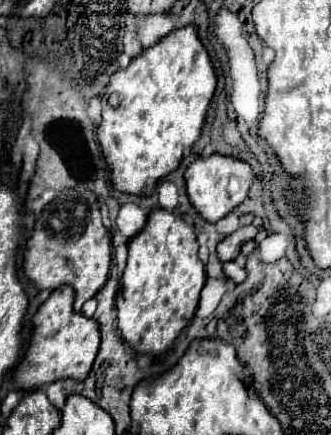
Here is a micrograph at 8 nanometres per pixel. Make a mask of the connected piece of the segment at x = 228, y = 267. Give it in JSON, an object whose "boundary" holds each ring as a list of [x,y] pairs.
{"boundary":[[[236,260],[226,262],[226,264],[222,266],[222,272],[224,272],[224,276],[226,276],[226,278],[230,278],[234,284],[242,284],[242,282],[244,282],[244,278],[246,278],[244,266],[242,266],[240,262],[236,262]]]}

